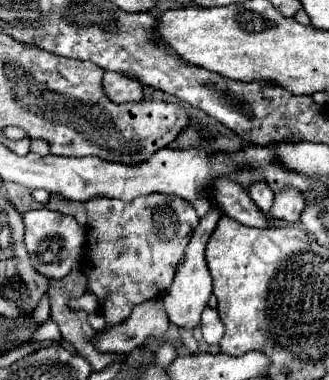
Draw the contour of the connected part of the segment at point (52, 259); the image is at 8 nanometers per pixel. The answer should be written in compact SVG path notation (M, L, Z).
M35 209L23 213L25 225L25 247L31 255L33 267L51 279L63 279L69 271L77 269L85 247L85 229L71 217L49 209Z

